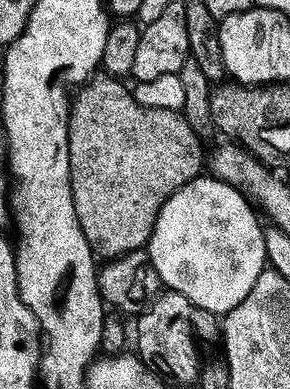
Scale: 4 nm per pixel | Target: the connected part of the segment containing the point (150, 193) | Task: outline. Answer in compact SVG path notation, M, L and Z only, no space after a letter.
M96 74L87 82L79 85L75 89L70 100L68 109L68 153L70 154L70 190L72 191L72 201L74 202L74 214L78 214L78 226L82 226L82 234L86 234L86 242L90 242L93 253L100 258L115 258L125 256L131 252L141 251L151 238L154 230L155 220L159 216L159 211L167 199L170 198L180 187L186 186L196 177L201 175L200 167L206 164L206 148L204 152L202 140L196 136L194 130L190 128L189 122L182 111L174 109L155 109L152 106L142 106L142 103L135 100L133 89L119 76L109 76L107 74Z

